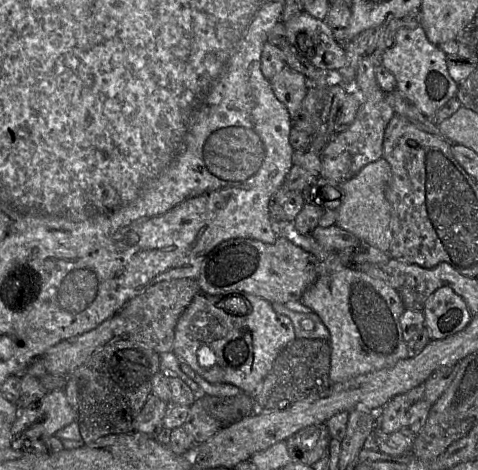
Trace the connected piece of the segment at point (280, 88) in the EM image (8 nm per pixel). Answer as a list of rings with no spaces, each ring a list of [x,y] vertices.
[[[285,66],[270,80],[270,85],[276,98],[286,107],[293,121],[307,93],[308,79],[302,73]]]

